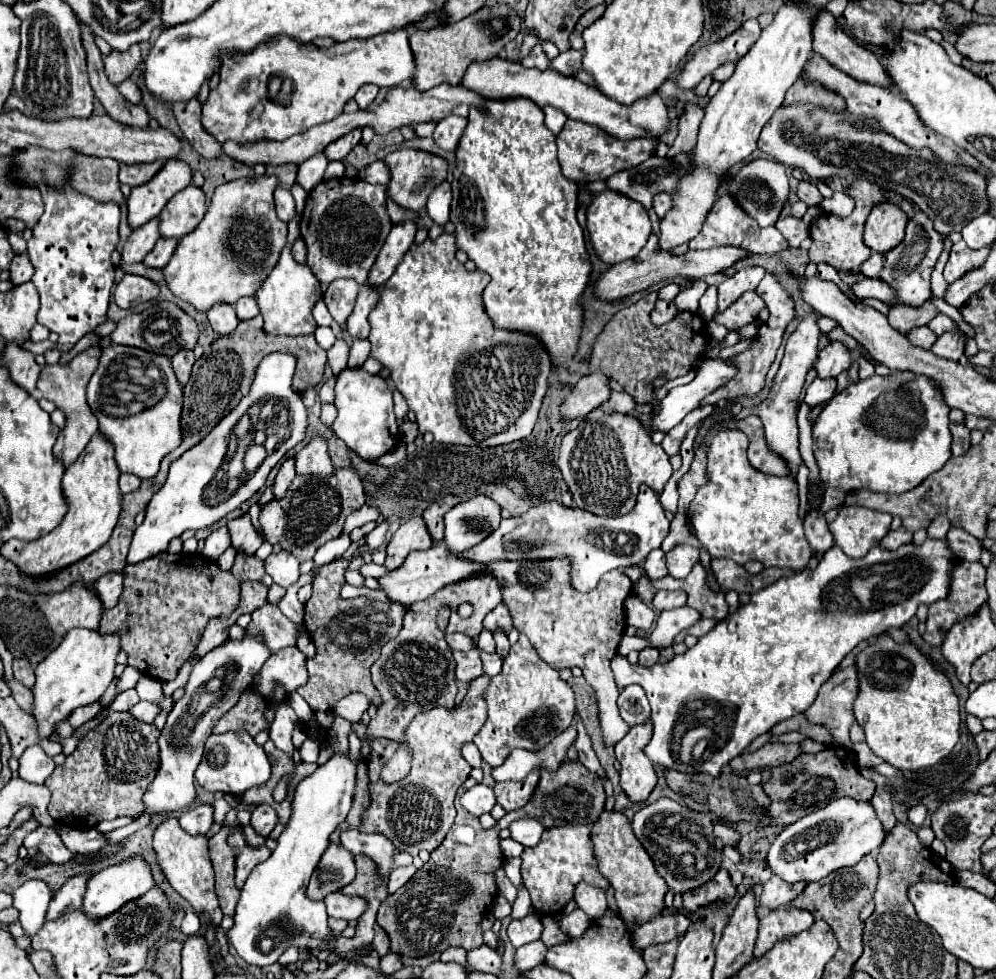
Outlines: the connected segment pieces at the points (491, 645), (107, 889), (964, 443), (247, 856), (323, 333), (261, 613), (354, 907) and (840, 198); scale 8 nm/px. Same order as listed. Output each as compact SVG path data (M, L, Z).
M483 629L483 631L481 631L477 647L479 647L479 649L483 649L483 651L495 651L495 641L493 641L493 633L491 633L489 629Z
M133 855L117 865L105 867L103 871L95 873L89 883L87 883L87 893L83 899L83 911L87 911L87 915L101 919L103 915L109 915L111 911L117 911L121 907L121 903L127 903L131 899L137 899L137 895L147 893L151 887L155 885L153 881L153 873L151 873L151 865L147 863L147 859L143 855Z
M953 423L951 425L951 433L953 433L951 451L953 451L955 457L959 457L969 449L969 429L963 423Z
M241 833L229 835L229 843L237 849L237 857L235 857L235 861L237 861L235 881L237 881L237 887L241 889L243 883L245 883L245 879L249 877L251 869L253 869L255 865L259 865L261 861L269 859L271 851L269 851L267 847L257 847L257 849L249 847L249 845L243 841L243 835L241 835Z
M317 327L315 337L317 337L317 343L319 343L323 349L329 349L336 341L336 336L333 331L331 331L331 327Z
M265 603L263 607L255 609L251 613L251 623L247 625L247 633L253 637L261 637L273 653L283 647L295 645L299 629L301 625L291 623L273 603Z
M331 893L323 901L325 901L327 913L331 917L347 919L347 921L359 919L367 909L365 897L349 897L349 895L343 895L343 893Z
M833 193L831 199L823 199L823 203L819 205L825 213L833 213L837 217L847 217L853 213L853 207L855 207L855 199L849 195L849 193Z

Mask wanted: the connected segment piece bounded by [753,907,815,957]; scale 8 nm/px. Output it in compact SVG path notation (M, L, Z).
M781 907L769 911L759 925L759 937L755 943L755 957L761 957L765 951L769 951L779 939L787 935L795 935L807 927L813 925L813 915L805 909L797 907Z

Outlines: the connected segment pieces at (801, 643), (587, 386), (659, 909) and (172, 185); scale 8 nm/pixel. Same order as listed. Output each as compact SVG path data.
M927 539L923 545L913 545L913 543L907 543L903 547L899 547L897 551L885 551L881 547L873 547L865 557L861 559L853 559L853 557L847 557L839 547L831 547L819 561L817 569L809 571L809 569L803 569L801 573L789 577L789 579L779 579L777 583L773 583L771 587L765 587L763 591L757 591L751 595L751 601L743 607L739 607L733 615L727 617L727 623L725 619L719 621L707 635L703 635L697 645L689 647L683 655L675 655L669 663L665 665L655 665L655 667L641 667L641 665L633 665L627 661L627 657L623 655L615 655L611 659L611 669L615 673L615 681L617 685L621 687L621 683L639 683L645 691L647 691L647 697L649 697L649 703L651 703L651 721L653 721L653 737L651 741L647 743L647 747L643 749L643 753L651 759L651 763L657 763L665 769L677 769L681 773L709 773L713 777L719 777L721 775L721 769L723 765L727 765L733 757L741 755L757 735L769 731L771 727L775 727L777 723L797 715L797 713L803 713L809 709L809 705L815 701L817 697L817 691L821 687L821 683L831 677L831 673L835 671L835 667L841 663L841 659L861 641L867 641L871 637L877 637L879 633L883 633L885 629L889 627L901 627L905 625L915 613L917 613L917 605L919 603L933 603L933 601L939 601L939 599L945 599L947 597L947 571L951 569L951 559L955 559L955 555L949 551L949 545L947 541L931 541Z
M591 373L587 377L581 377L581 381L573 387L573 393L567 395L561 415L563 419L573 417L585 417L595 407L603 405L611 397L611 377L603 373Z
M611 811L603 813L599 821L591 827L591 841L595 847L595 857L599 861L601 875L615 887L615 899L619 915L627 925L627 931L633 935L643 923L655 919L665 911L665 895L669 891L663 877L659 877L653 859L647 855L645 847L635 837L631 823L625 815Z
M179 159L165 161L165 165L151 181L131 191L127 199L129 225L137 229L157 217L167 205L167 201L187 185L191 185L191 167Z

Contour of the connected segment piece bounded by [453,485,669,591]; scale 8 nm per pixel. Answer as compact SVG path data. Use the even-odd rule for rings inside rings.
M643 485L637 497L637 505L633 507L633 511L629 511L623 517L599 517L593 515L589 511L583 509L575 509L575 507L565 507L559 501L549 501L549 503L539 503L535 507L531 507L527 513L519 515L519 517L511 517L511 519L503 519L499 529L495 533L491 533L487 539L483 539L479 545L475 545L473 549L467 549L463 553L453 553L459 559L469 559L481 565L493 563L493 561L501 561L501 559L553 559L553 557L569 557L573 563L573 571L571 571L571 581L573 587L577 587L579 591L591 591L597 587L599 579L613 569L625 569L637 563L643 563L645 557L649 555L649 551L661 547L663 539L669 533L669 519L665 517L663 505L659 501L659 493L653 491L651 487ZM625 533L627 535L627 543L619 545L613 543L611 545L611 535L615 539L619 539L617 535Z

